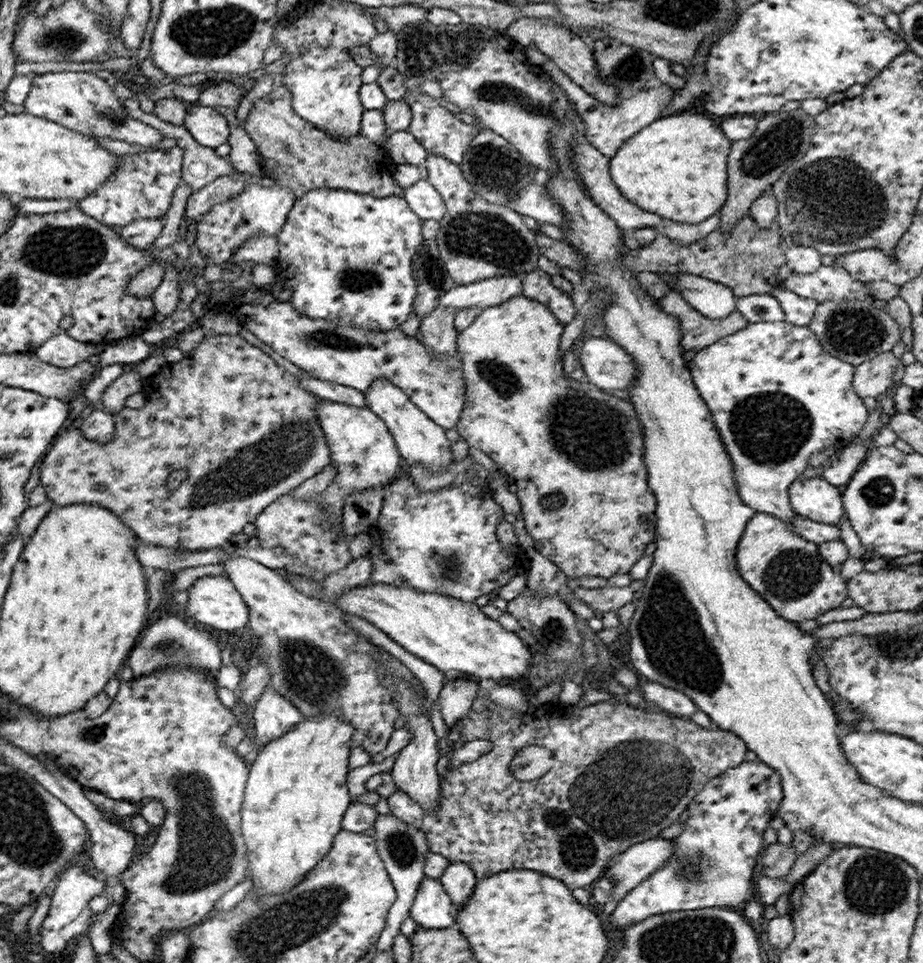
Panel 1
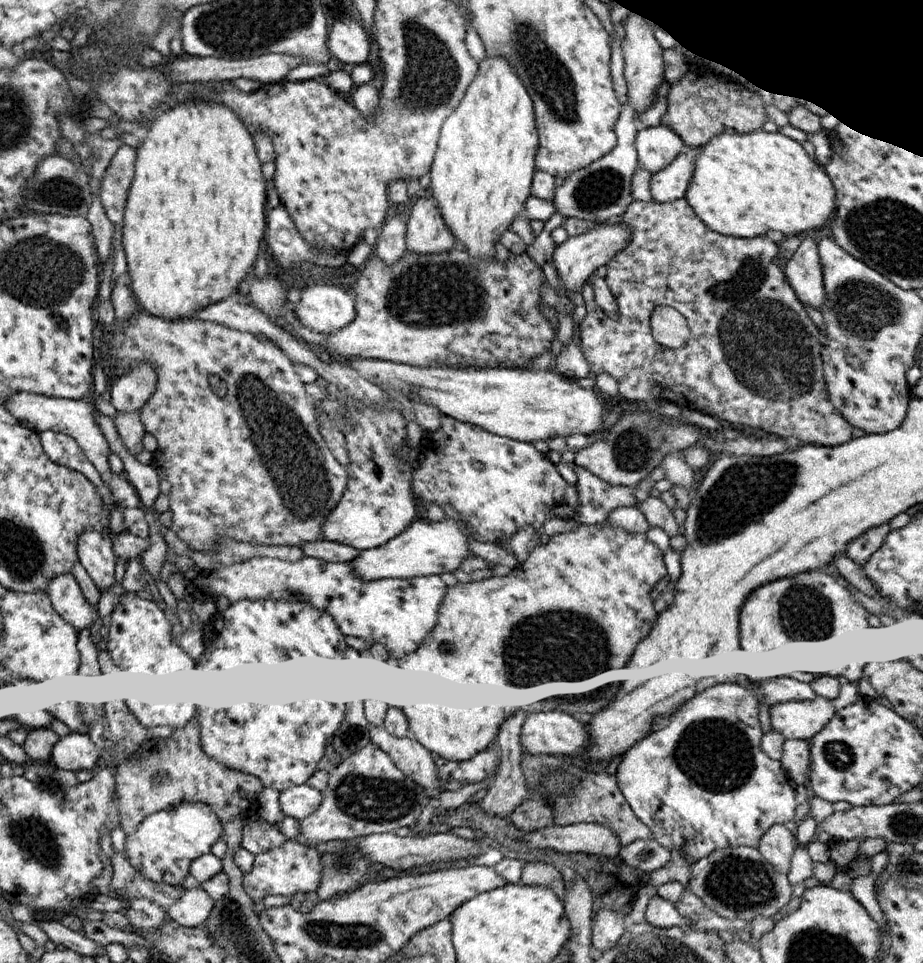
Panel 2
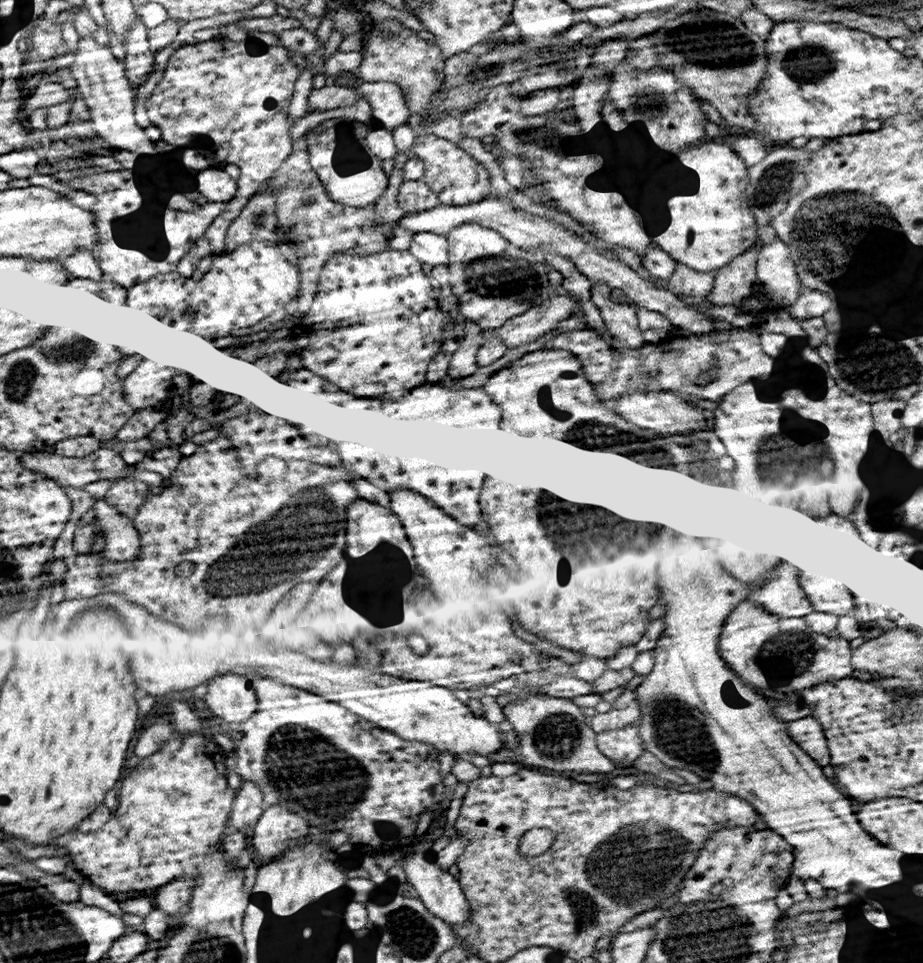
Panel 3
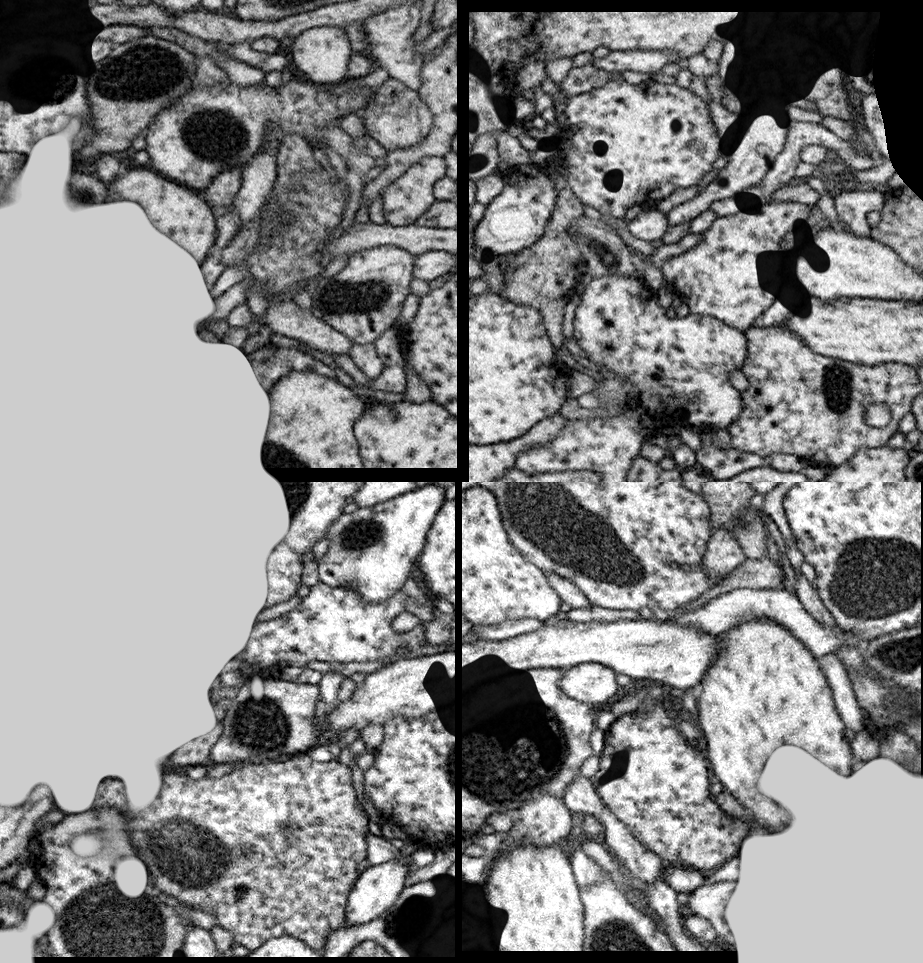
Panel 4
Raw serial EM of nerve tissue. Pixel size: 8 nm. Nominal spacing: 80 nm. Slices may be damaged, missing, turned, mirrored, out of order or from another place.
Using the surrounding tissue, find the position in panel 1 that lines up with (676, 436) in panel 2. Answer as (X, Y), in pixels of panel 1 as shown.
(590, 671)

